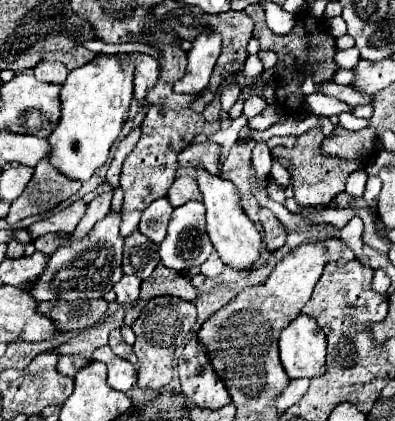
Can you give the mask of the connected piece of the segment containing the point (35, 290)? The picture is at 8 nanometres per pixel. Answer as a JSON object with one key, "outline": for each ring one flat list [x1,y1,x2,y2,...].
{"outline":[[108,212,106,218,94,224,94,228,82,240,64,242,50,258,48,268,40,274,36,284,28,284,24,288,34,300,92,300,102,298,112,286,122,278,122,250,124,240,118,234,120,228,120,212]]}

